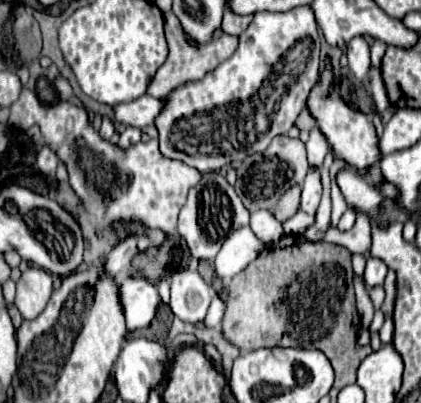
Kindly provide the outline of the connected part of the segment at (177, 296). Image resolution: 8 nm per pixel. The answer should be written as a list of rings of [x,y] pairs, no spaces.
[[[194,267],[180,269],[172,275],[170,309],[188,323],[200,323],[206,317],[214,289],[208,285]]]

